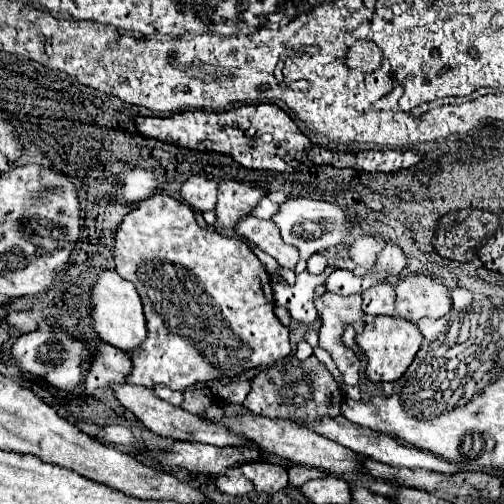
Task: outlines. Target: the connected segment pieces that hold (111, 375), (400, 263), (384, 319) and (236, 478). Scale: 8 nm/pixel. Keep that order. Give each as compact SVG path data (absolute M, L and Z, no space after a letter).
M99 344L99 354L91 364L89 374L85 376L85 392L91 394L95 388L113 386L113 384L127 384L127 376L131 374L133 364L129 354L117 350L109 344Z
M387 244L385 252L379 254L377 266L373 270L391 270L393 274L399 274L407 266L407 256L401 246L397 244Z
M373 316L367 320L361 334L357 334L357 344L363 348L367 356L367 378L371 382L395 382L399 380L415 354L419 352L423 342L423 334L417 324L401 320L399 316Z
M229 468L221 476L217 476L215 486L231 496L245 496L253 490L253 482L249 482L249 478L245 478L239 468Z

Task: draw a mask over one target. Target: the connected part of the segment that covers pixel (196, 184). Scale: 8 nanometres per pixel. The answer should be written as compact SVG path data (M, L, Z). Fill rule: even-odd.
M191 176L181 188L181 196L201 212L207 212L217 204L217 184L205 176Z

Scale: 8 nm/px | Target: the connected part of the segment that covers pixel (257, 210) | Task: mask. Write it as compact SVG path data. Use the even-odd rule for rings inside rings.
M263 198L255 208L253 208L253 216L257 216L257 218L273 218L275 216L275 212L277 212L277 208L279 208L279 204L275 202L275 200L269 200L269 198Z

